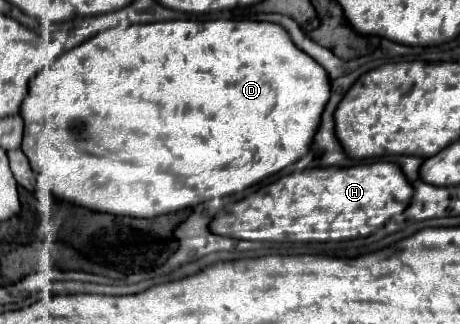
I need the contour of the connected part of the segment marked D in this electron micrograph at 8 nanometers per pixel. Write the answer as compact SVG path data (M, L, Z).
M167 20L154 24L136 24L128 28L116 26L98 32L80 46L68 50L54 64L46 66L36 78L32 78L28 98L22 102L20 108L20 114L29 126L26 126L28 134L24 136L22 150L30 160L32 170L38 172L36 180L50 182L50 192L58 200L66 200L94 212L108 212L132 218L156 218L184 208L194 208L196 204L208 202L212 198L224 198L242 192L248 186L254 186L290 166L292 162L300 160L312 146L312 138L320 128L320 118L326 108L328 96L328 72L312 56L300 50L280 24L252 20Z

